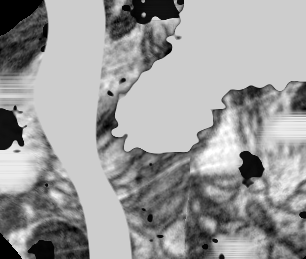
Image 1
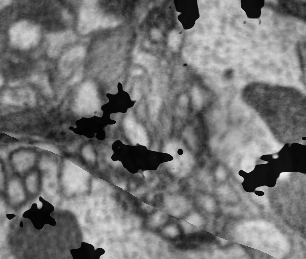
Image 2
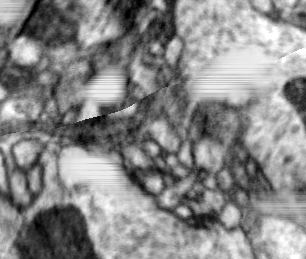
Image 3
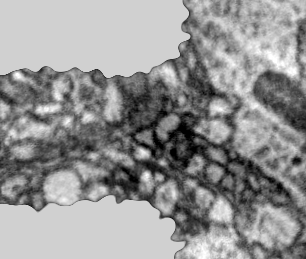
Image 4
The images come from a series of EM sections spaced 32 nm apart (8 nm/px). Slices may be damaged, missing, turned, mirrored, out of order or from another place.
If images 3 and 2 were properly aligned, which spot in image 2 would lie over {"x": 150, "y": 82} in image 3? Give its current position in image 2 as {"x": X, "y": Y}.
{"x": 154, "y": 65}

